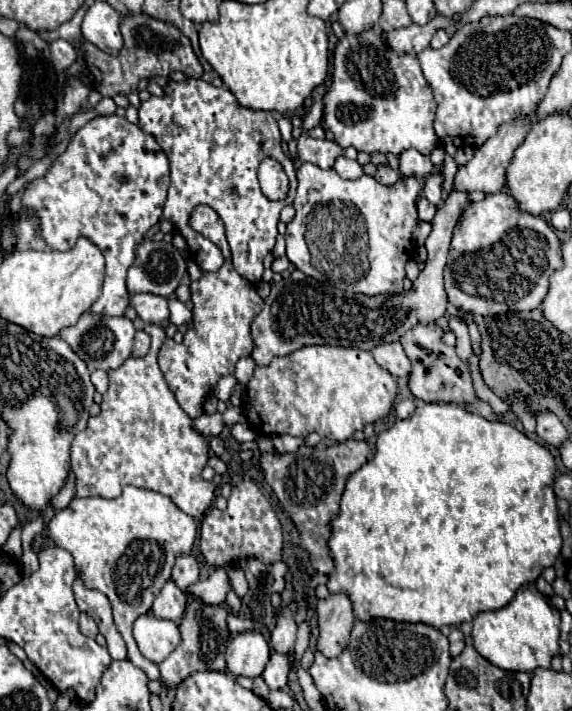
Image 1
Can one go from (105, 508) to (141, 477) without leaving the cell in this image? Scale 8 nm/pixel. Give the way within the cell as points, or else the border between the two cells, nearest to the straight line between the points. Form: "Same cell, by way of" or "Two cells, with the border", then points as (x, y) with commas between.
Two cells, with the border (76, 496), (81, 498), (105, 497), (106, 499), (115, 499), (122, 494), (124, 487), (134, 486), (166, 495), (184, 512)

